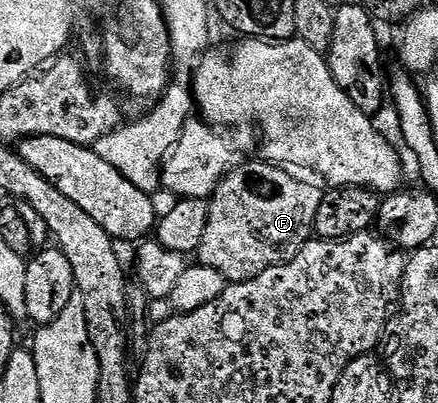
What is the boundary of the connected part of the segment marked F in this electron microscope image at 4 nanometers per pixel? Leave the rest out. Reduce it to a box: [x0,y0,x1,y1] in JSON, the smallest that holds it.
[195,161,323,283]

